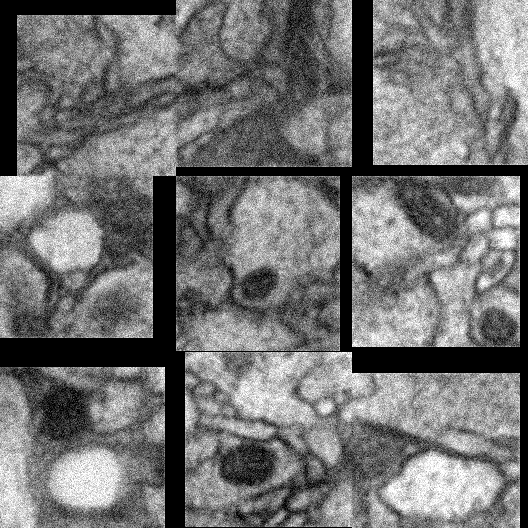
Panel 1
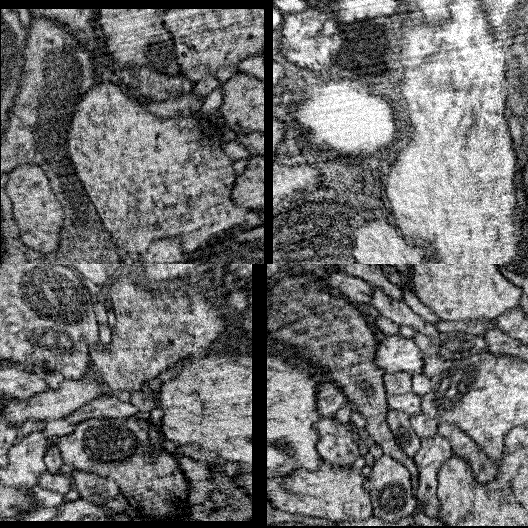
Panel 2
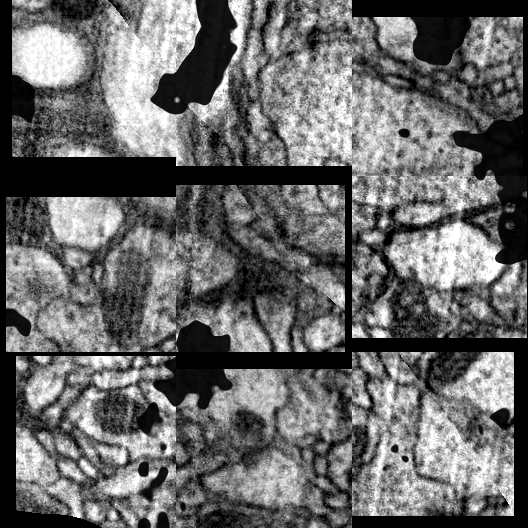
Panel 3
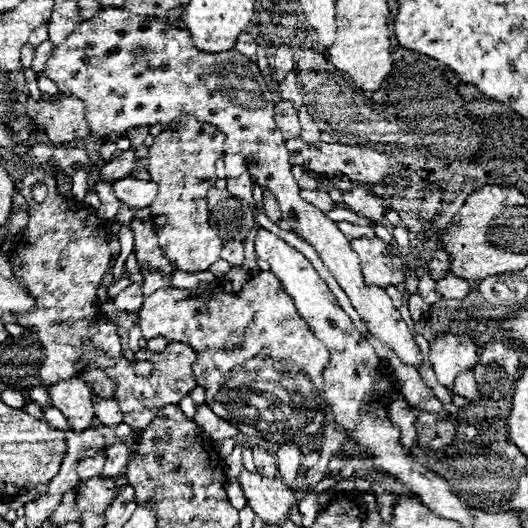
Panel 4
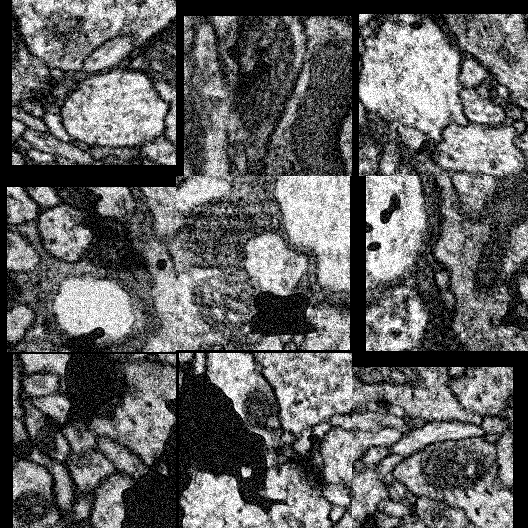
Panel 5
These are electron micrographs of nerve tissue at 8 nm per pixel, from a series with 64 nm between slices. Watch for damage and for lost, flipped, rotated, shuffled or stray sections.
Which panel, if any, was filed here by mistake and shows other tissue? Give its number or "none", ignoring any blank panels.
4

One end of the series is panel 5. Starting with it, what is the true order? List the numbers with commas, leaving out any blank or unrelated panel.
5, 2, 1, 3

